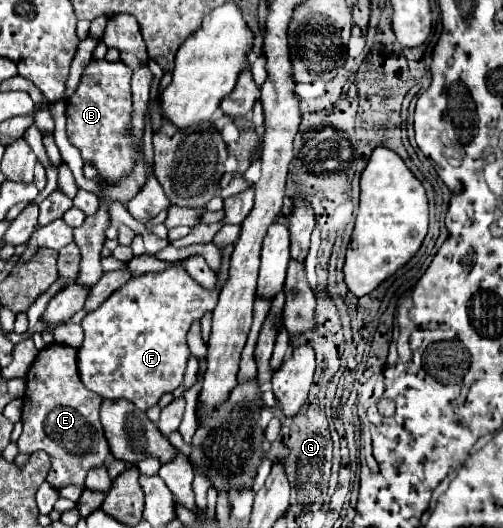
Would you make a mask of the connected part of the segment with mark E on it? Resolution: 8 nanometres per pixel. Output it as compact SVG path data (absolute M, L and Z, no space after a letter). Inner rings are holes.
M53 343L47 348L43 348L37 354L37 360L31 364L29 372L27 372L27 388L25 388L25 398L23 398L23 434L17 440L19 450L21 452L37 452L37 450L45 450L51 458L51 472L49 472L49 484L57 490L69 486L69 484L83 484L87 470L91 470L93 466L99 466L107 460L109 456L109 446L107 440L103 436L103 428L99 422L99 406L101 406L101 398L95 396L93 392L89 392L81 378L79 378L79 370L77 370L77 350L73 346L65 344Z

